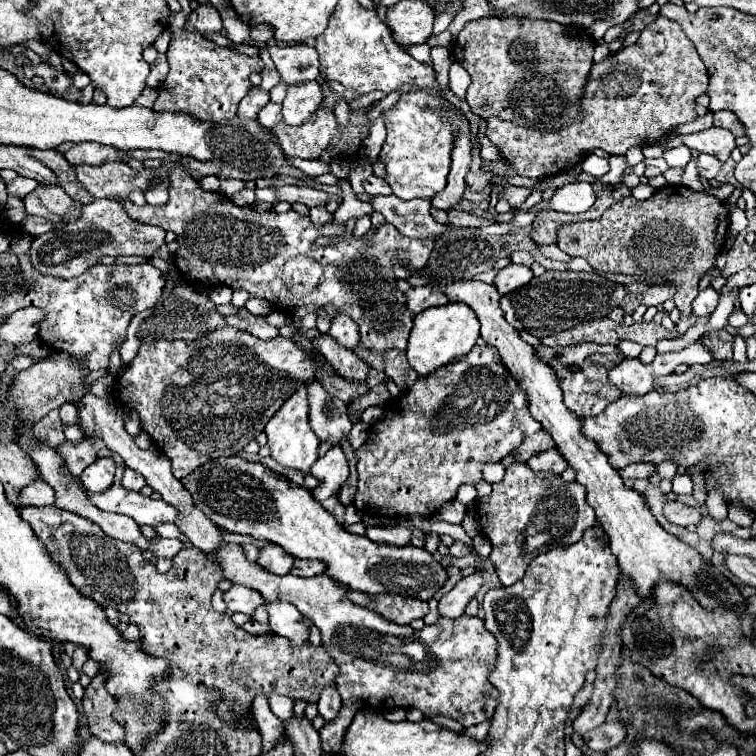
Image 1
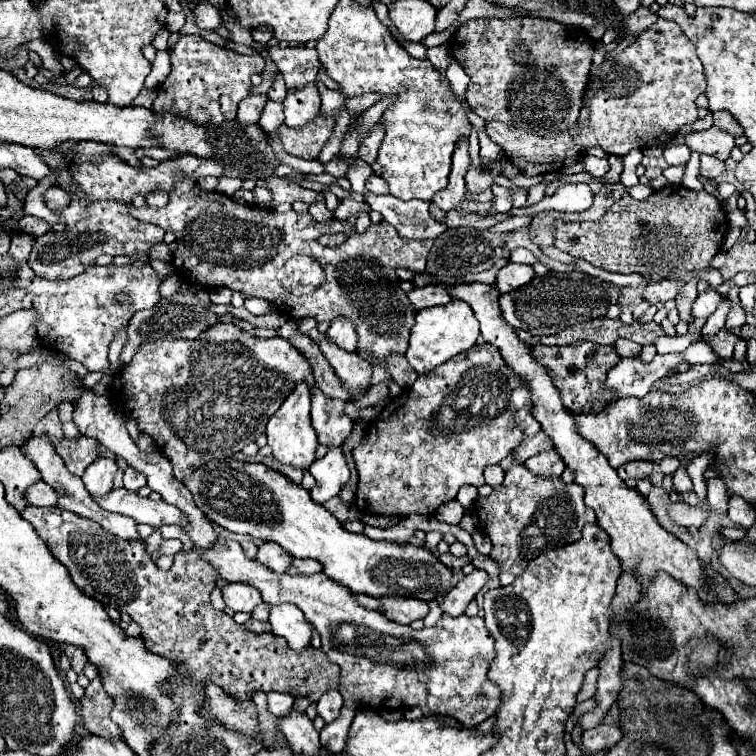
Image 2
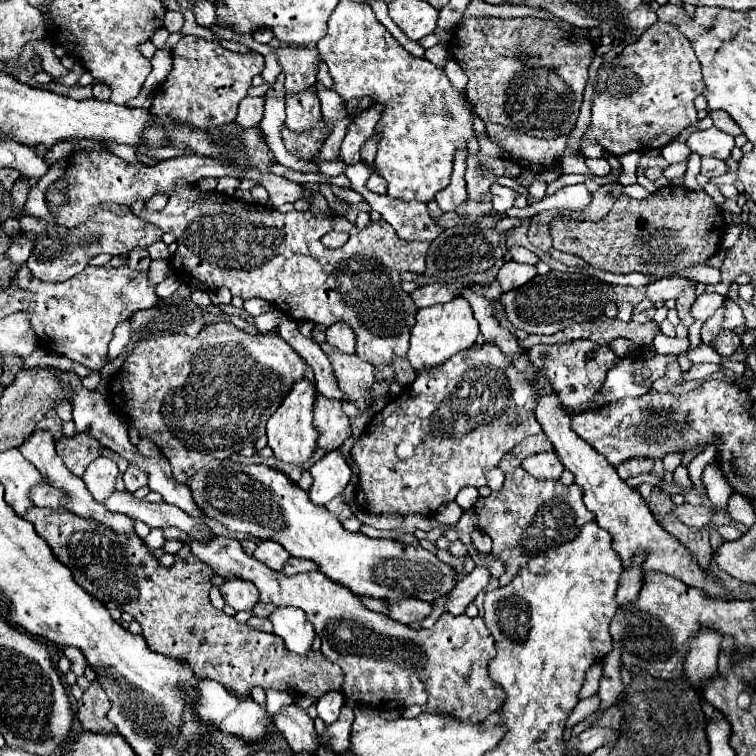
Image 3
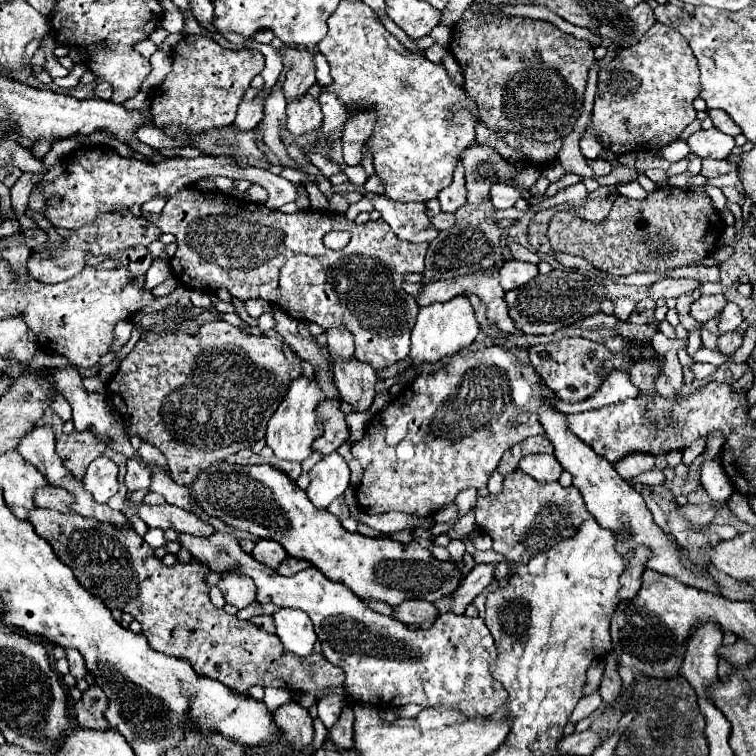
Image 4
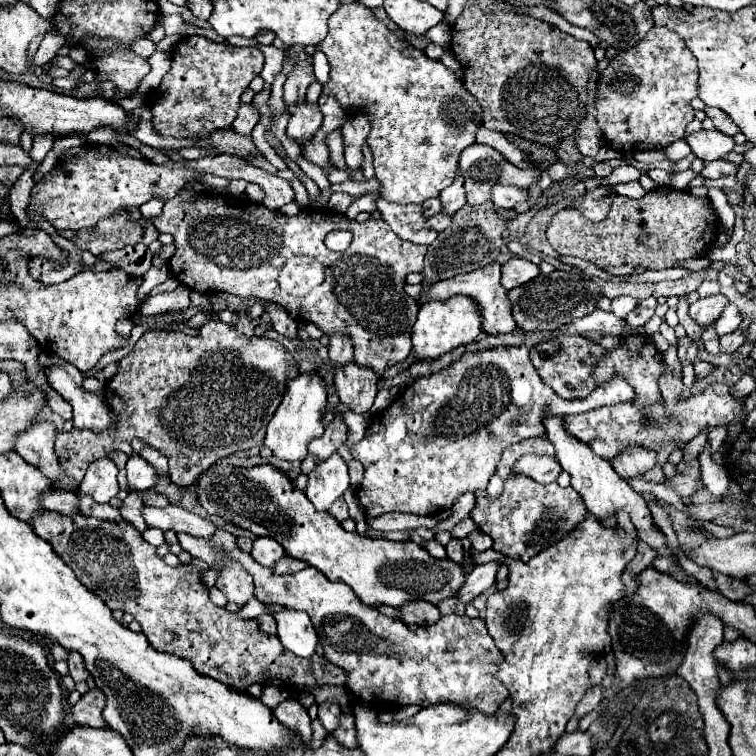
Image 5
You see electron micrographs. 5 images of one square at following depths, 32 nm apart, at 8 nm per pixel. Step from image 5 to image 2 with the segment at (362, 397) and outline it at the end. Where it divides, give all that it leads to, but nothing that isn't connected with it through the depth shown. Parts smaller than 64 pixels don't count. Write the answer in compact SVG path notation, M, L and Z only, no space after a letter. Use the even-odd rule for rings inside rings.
M328 336L318 340L318 346L334 372L348 384L348 388L368 388L370 386L370 376L372 376L372 364L368 360L360 358L356 352L346 352L340 346L336 346Z

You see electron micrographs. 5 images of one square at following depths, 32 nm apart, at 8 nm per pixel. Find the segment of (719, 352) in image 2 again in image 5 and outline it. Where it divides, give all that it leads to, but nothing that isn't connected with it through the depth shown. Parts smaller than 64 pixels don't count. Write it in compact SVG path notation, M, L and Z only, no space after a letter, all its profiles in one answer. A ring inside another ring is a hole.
M736 330L732 334L724 334L720 336L720 350L726 354L734 354L746 340L746 334L742 330Z

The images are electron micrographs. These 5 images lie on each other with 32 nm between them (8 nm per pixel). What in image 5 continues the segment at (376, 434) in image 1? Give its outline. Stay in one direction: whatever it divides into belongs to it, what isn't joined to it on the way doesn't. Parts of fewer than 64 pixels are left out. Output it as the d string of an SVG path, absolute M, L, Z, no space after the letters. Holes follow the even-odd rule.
M534 332L528 334L526 344L512 348L488 348L480 352L464 352L450 366L436 374L420 376L410 386L406 386L400 396L380 414L376 414L366 430L366 436L350 448L352 456L364 466L364 480L358 488L358 500L368 516L380 516L386 512L408 512L418 516L428 516L438 510L450 508L458 494L466 490L484 490L490 476L496 472L502 452L520 440L542 436L542 412L550 414L578 414L594 408L620 404L634 398L634 388L622 378L612 376L608 384L598 386L592 396L584 400L560 400L552 388L548 388L538 372L532 368L528 352L540 338L548 334Z

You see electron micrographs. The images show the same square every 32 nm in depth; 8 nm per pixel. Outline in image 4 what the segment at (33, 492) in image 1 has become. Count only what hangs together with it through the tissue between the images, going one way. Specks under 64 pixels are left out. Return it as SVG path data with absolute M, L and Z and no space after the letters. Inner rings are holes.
M48 484L34 492L34 500L36 500L36 506L40 506L40 508L70 512L68 504L72 502L72 496L68 496L68 492L64 492L64 488L56 488L56 486Z

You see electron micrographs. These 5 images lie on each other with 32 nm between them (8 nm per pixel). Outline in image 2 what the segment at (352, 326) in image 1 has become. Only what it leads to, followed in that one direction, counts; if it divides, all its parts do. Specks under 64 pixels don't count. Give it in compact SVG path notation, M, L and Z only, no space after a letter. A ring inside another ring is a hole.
M338 316L330 322L330 328L326 332L326 336L336 342L340 348L354 352L356 344L358 344L358 334L356 334L356 326L352 326L352 320Z

